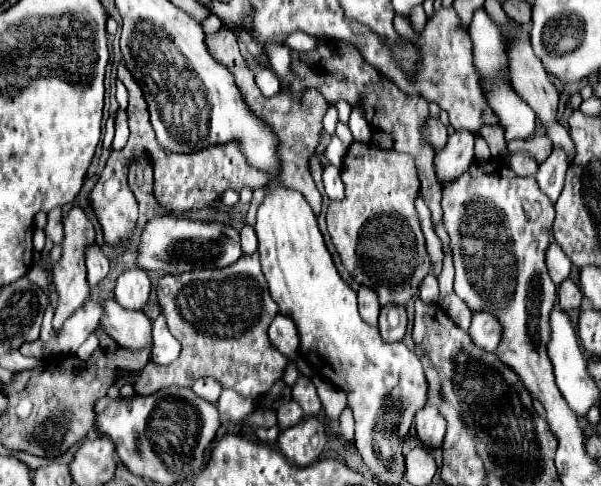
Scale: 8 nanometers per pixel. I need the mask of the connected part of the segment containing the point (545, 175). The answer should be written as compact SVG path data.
M553 149L553 153L547 157L547 161L543 161L543 163L539 165L539 171L537 171L537 175L535 175L541 191L543 191L553 203L557 201L559 193L563 191L567 167L569 167L569 163L567 163L567 153Z

